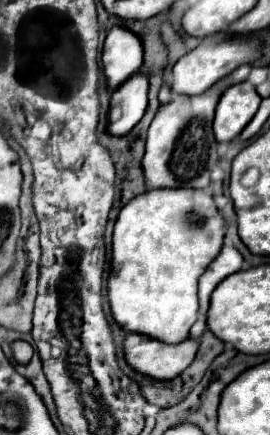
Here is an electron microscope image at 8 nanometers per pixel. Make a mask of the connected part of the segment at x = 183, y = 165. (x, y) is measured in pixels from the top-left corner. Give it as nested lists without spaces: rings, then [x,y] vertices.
[[[242,64],[226,78],[218,80],[210,90],[200,96],[172,96],[172,102],[162,106],[148,128],[146,154],[142,158],[142,174],[148,190],[156,188],[194,188],[204,190],[210,184],[210,170],[218,162],[218,146],[212,134],[214,110],[220,94],[238,82],[244,82],[252,70],[252,64]]]

